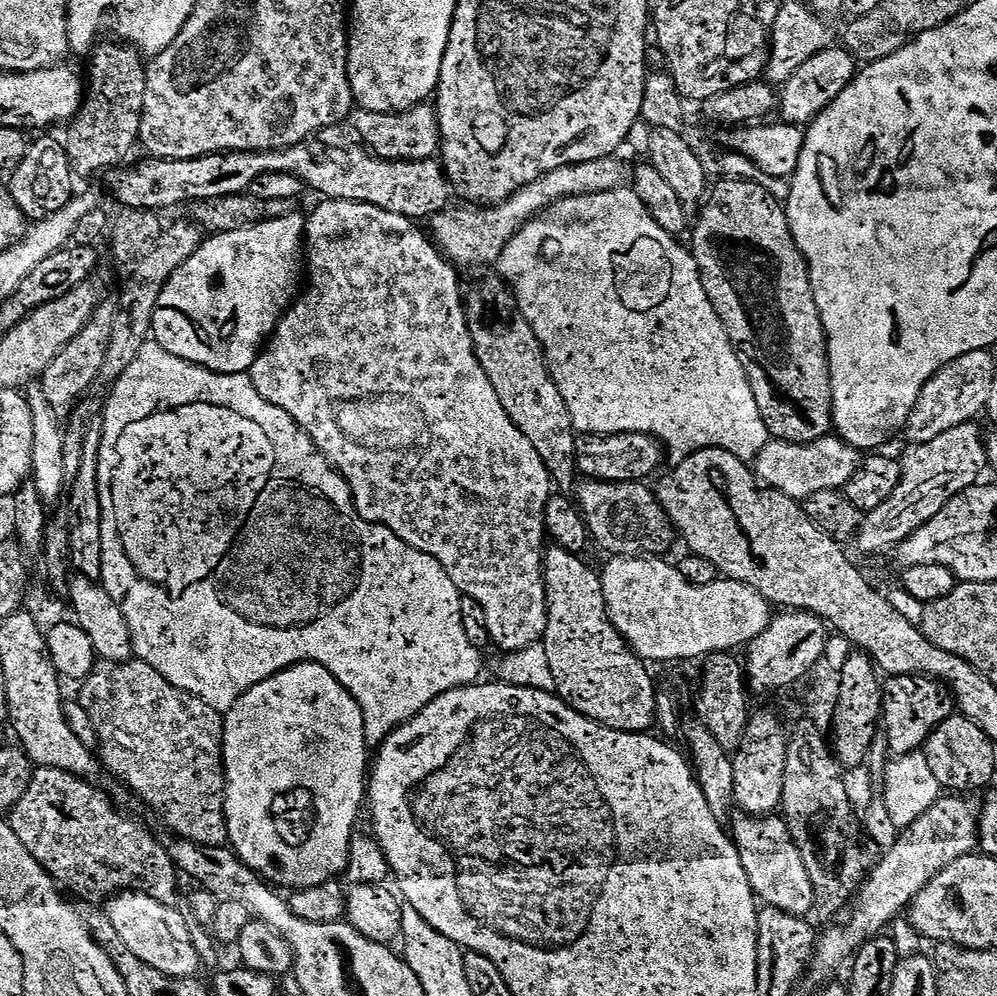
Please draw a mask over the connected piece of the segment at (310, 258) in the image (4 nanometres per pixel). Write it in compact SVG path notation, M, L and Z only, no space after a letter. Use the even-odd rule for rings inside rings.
M324 198L319 202L321 204L313 210L312 217L309 215L306 220L306 287L297 295L292 307L280 319L280 325L276 327L276 331L272 333L270 339L267 341L266 349L261 351L259 358L253 362L250 375L254 386L272 404L276 404L282 410L286 410L291 414L293 419L304 429L305 433L311 437L315 446L331 461L333 467L337 471L345 472L348 485L352 491L352 497L356 503L356 508L366 519L377 524L387 524L389 528L393 528L401 536L411 538L413 541L423 545L427 552L435 556L436 560L447 570L450 578L462 589L463 595L474 598L482 606L482 610L486 610L486 630L488 631L489 641L493 645L496 643L498 647L504 648L503 650L511 650L513 648L524 648L527 644L535 644L543 637L546 630L546 622L548 621L548 595L544 589L544 558L546 555L546 543L544 544L544 538L546 540L544 507L546 506L548 497L553 495L554 481L551 474L548 473L546 462L542 462L542 454L538 454L534 442L530 442L530 438L512 421L512 416L506 410L506 406L502 406L502 402L498 398L498 390L494 390L487 370L481 364L479 357L476 356L476 347L472 344L472 334L468 329L468 319L464 313L464 296L462 295L462 288L460 292L460 280L456 277L454 270L456 268L445 259L440 248L429 239L425 229L423 232L416 225L419 223L413 217L403 216L401 212L392 212L389 208L383 208L377 204L368 203L365 200Z

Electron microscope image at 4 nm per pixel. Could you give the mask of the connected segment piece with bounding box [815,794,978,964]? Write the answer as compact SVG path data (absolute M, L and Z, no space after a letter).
M944 794L916 822L899 829L896 841L888 853L877 859L876 867L867 873L862 885L864 897L855 901L856 909L845 918L841 924L832 924L825 932L821 931L815 955L824 964L836 964L843 956L851 957L856 949L873 934L880 934L896 915L903 913L911 905L913 897L917 896L924 885L931 881L941 869L954 860L961 861L967 852L977 851L978 848L978 808L967 800L964 794Z

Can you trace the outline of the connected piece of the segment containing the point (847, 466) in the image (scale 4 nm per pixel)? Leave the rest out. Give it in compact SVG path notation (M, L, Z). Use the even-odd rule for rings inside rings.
M836 434L818 436L807 442L796 438L772 438L755 453L754 471L765 485L777 488L792 499L803 502L818 490L843 489L850 482L850 478L854 478L862 452L852 444L855 443Z

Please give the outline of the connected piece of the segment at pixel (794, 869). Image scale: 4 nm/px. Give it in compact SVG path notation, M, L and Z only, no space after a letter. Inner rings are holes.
M743 810L733 811L730 835L736 849L740 851L752 891L765 905L798 914L808 914L808 911L814 908L810 874L806 870L806 862L802 862L802 854L783 815L753 815Z

